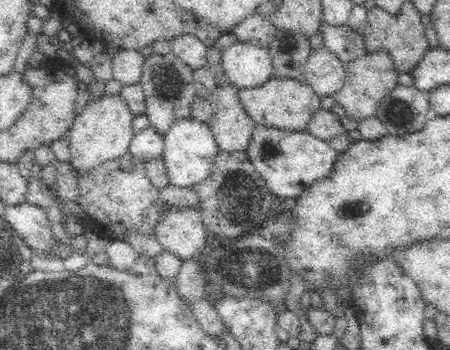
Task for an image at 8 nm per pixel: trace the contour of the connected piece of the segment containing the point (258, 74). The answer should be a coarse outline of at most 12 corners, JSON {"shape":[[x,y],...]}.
{"shape":[[238,40],[226,50],[225,74],[240,88],[273,78],[266,48]]}

